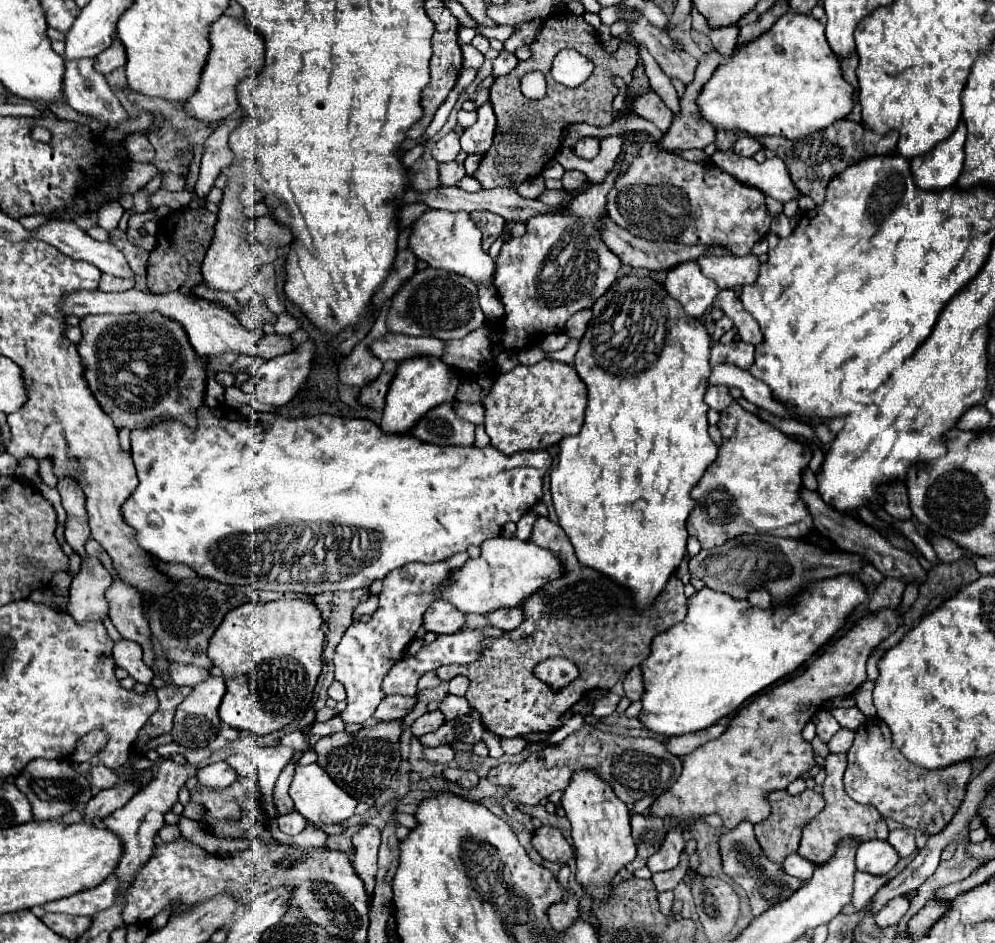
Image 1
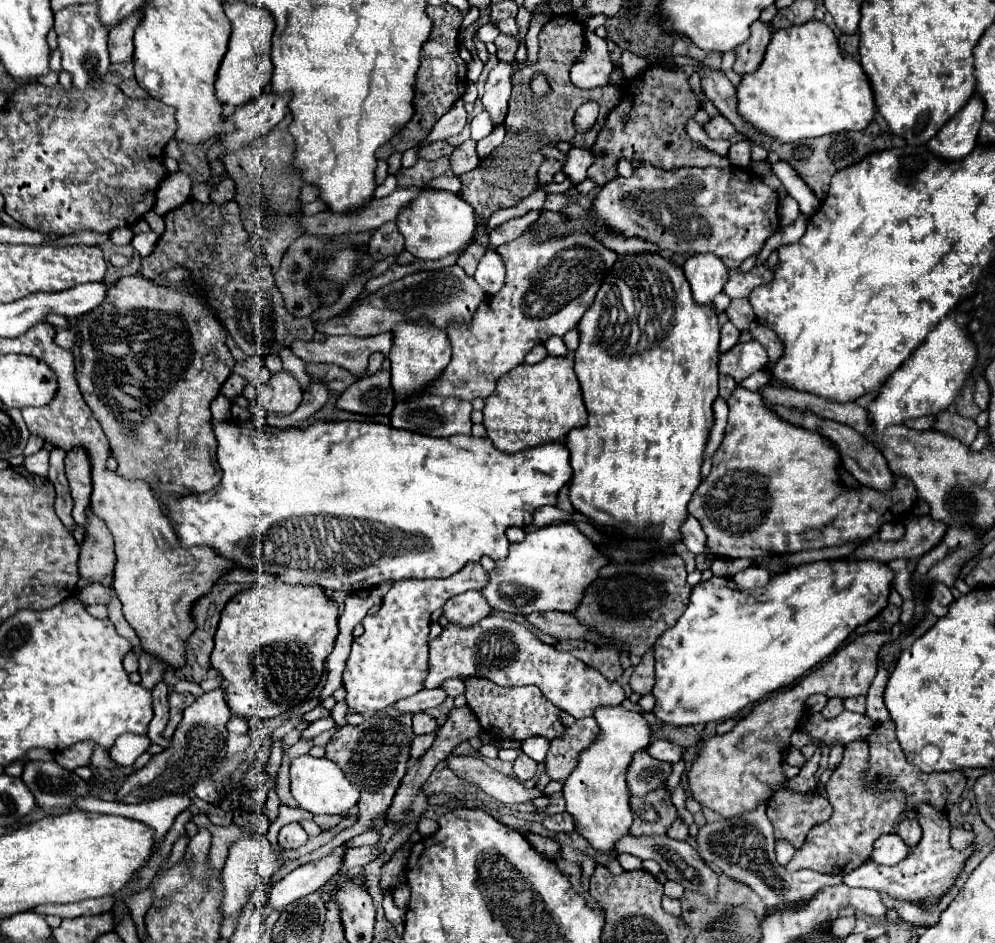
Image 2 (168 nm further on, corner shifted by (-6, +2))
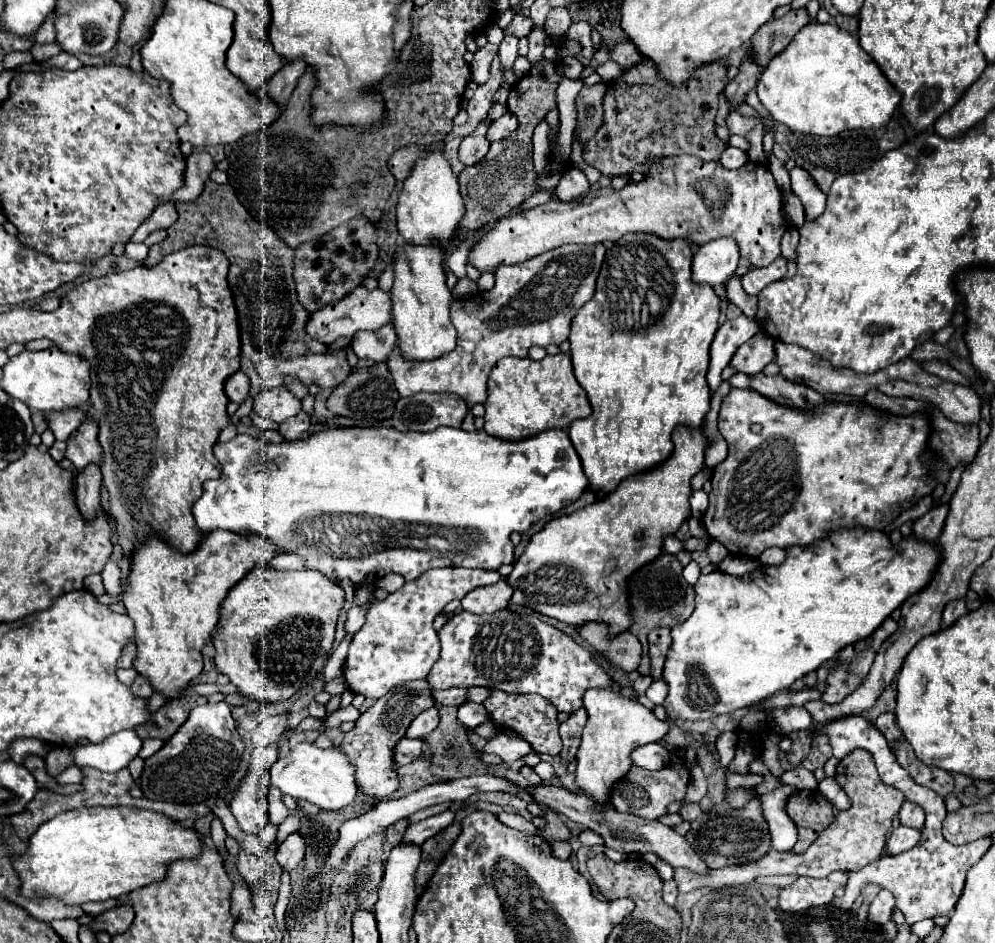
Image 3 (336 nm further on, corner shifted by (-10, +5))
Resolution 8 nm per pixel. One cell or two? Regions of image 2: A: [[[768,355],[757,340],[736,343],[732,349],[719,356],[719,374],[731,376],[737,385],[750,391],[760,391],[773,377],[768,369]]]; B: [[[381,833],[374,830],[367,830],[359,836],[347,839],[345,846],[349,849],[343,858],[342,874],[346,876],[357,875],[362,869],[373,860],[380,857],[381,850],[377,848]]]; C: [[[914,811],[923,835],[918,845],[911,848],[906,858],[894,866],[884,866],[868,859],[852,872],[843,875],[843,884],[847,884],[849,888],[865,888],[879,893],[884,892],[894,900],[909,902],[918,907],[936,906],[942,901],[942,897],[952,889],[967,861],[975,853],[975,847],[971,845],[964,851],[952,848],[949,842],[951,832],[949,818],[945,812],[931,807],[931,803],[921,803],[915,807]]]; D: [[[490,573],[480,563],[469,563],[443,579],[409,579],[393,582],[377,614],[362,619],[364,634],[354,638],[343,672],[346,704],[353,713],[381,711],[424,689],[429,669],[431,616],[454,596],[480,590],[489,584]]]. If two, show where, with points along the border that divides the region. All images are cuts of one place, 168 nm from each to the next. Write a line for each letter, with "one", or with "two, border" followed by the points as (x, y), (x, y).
A: two, border (767, 369), (759, 369), (752, 372), (741, 384)
B: two, border (376, 846), (364, 844), (349, 849)
C: one
D: one

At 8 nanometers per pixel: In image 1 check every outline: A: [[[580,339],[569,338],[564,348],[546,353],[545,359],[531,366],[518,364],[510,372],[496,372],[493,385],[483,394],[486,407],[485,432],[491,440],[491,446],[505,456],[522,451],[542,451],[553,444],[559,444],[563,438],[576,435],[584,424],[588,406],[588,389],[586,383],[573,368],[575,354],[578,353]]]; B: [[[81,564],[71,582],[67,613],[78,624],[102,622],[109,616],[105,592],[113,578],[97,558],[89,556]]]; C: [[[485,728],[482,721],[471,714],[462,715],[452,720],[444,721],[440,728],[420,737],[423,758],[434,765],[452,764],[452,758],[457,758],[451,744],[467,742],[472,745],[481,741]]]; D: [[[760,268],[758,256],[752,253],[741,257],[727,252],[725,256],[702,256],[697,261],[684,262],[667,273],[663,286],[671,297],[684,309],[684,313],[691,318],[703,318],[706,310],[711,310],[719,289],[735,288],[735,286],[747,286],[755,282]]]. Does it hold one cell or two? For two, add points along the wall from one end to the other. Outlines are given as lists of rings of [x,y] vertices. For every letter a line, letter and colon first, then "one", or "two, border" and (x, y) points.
A: two, border (545, 359), (549, 358), (555, 362), (563, 361), (572, 365)
B: one
C: two, border (421, 745), (436, 745), (450, 745)
D: two, border (697, 261), (700, 270), (715, 282), (718, 289)

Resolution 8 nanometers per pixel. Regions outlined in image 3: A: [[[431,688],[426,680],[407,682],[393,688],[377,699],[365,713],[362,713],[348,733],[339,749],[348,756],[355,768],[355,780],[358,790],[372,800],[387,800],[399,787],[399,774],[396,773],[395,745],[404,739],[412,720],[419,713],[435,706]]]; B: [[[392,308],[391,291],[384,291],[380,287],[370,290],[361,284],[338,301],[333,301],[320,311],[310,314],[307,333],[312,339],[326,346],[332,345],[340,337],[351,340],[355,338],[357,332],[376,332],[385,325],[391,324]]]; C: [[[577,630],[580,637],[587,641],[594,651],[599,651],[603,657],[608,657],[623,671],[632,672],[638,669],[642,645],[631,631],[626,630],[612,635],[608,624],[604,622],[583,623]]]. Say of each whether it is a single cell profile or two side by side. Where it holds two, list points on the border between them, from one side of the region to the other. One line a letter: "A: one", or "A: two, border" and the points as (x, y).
A: one
B: one
C: one

